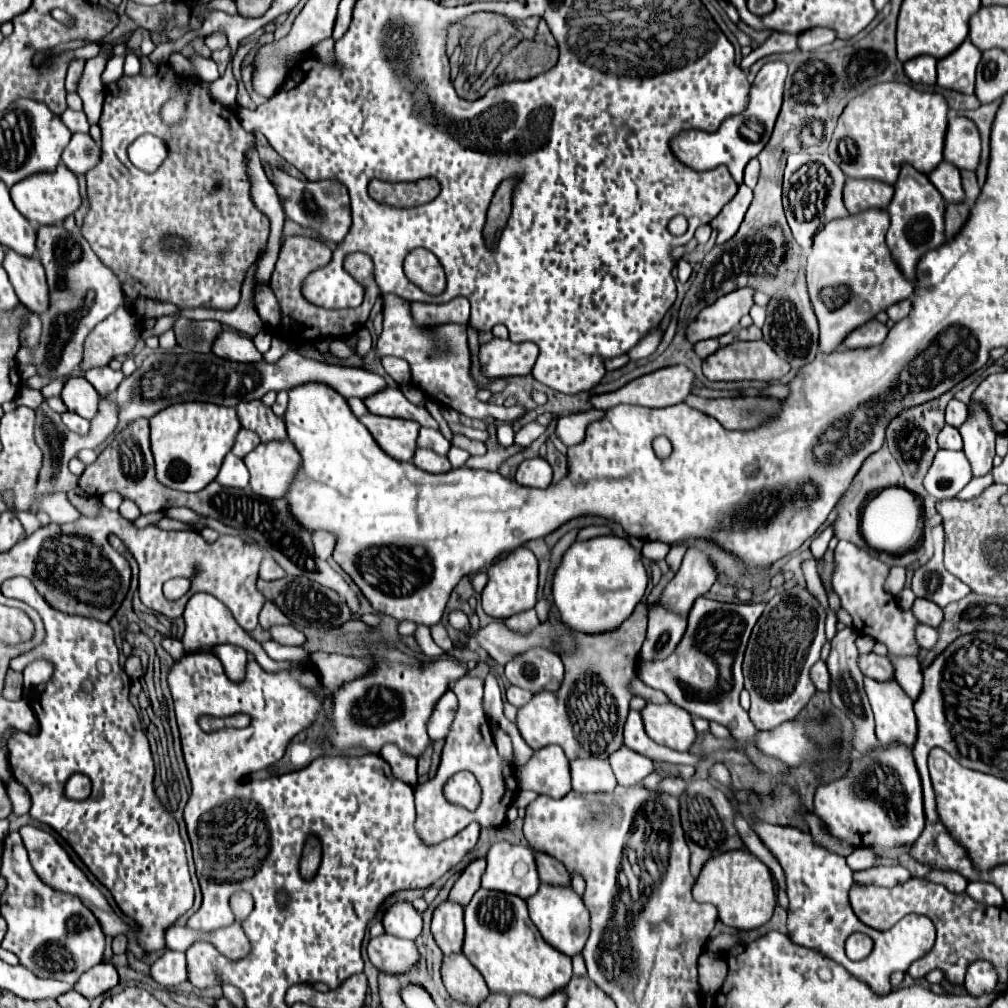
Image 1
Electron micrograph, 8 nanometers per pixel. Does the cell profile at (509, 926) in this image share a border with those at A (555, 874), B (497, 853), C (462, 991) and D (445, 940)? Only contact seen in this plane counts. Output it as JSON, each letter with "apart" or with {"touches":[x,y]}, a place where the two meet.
{"A":"apart","B":{"touches":[504,892]},"C":{"touches":[477,971]},"D":{"touches":[464,930]}}

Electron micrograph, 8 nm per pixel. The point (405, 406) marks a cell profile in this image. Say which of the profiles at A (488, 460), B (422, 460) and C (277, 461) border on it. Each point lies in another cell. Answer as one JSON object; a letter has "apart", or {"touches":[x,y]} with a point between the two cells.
{"A":"apart","B":"apart","C":"apart"}

